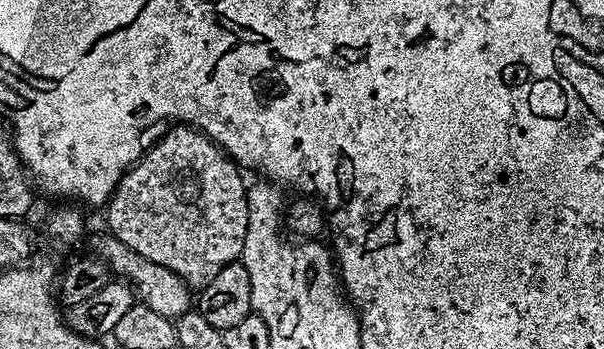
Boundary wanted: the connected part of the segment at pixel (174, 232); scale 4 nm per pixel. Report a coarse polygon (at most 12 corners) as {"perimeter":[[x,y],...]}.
{"perimeter":[[174,125],[116,186],[109,234],[191,288],[241,260],[248,183]]}

